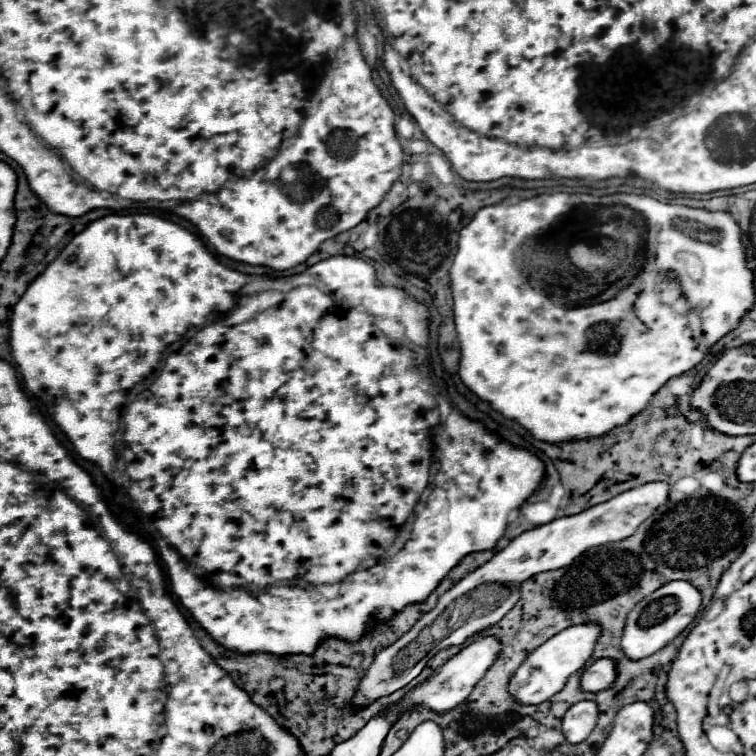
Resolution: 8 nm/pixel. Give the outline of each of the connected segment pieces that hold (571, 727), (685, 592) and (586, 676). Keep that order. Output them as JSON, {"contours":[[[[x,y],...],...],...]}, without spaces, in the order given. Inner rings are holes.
{"contours":[[[[595,701],[575,703],[563,717],[563,735],[569,743],[581,743],[589,737],[599,717],[599,707]]],[[[671,581],[661,585],[657,591],[653,591],[649,597],[645,597],[641,603],[635,605],[635,609],[629,613],[627,627],[623,631],[621,647],[627,653],[629,659],[643,659],[653,655],[655,651],[663,649],[667,643],[671,643],[677,635],[681,635],[695,619],[695,615],[701,609],[701,591],[685,581]]],[[[597,659],[591,667],[585,669],[581,677],[583,691],[603,691],[611,687],[617,679],[617,661],[615,659]]]]}

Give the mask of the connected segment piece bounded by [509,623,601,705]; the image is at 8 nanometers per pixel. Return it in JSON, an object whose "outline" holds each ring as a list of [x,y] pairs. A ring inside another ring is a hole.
{"outline":[[[581,623],[575,627],[567,627],[549,641],[545,641],[539,649],[529,653],[529,657],[523,661],[523,665],[517,669],[517,673],[509,681],[509,691],[519,703],[525,705],[535,705],[551,699],[555,693],[559,693],[567,679],[583,669],[583,665],[591,659],[595,643],[601,635],[599,623]]]}

